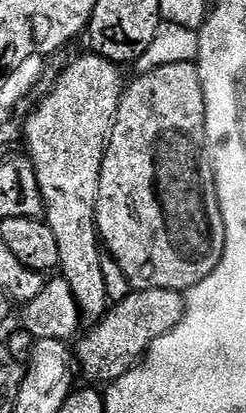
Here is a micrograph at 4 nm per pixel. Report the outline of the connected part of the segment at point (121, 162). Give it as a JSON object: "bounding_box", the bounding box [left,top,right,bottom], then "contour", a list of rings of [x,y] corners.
{"bounding_box":[95,62,225,290],"contour":[[[195,62],[168,64],[126,83],[111,129],[95,205],[95,226],[106,253],[117,262],[132,290],[191,290],[221,260],[225,224],[215,191],[215,173],[205,157],[205,96]]]}

